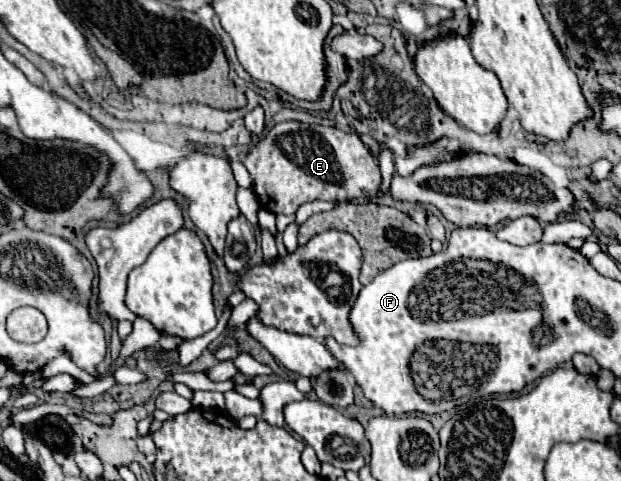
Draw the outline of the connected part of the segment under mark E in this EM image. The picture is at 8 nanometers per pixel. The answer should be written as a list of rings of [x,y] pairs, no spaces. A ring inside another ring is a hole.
[[[298,120],[276,124],[248,154],[242,164],[254,180],[254,194],[272,214],[294,214],[300,204],[312,200],[344,202],[378,192],[380,168],[358,134],[330,126],[308,126]]]

